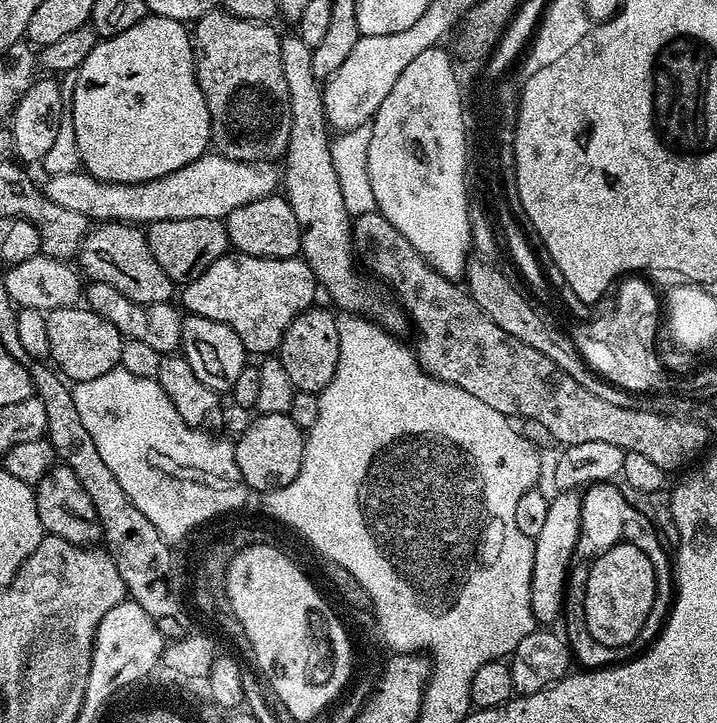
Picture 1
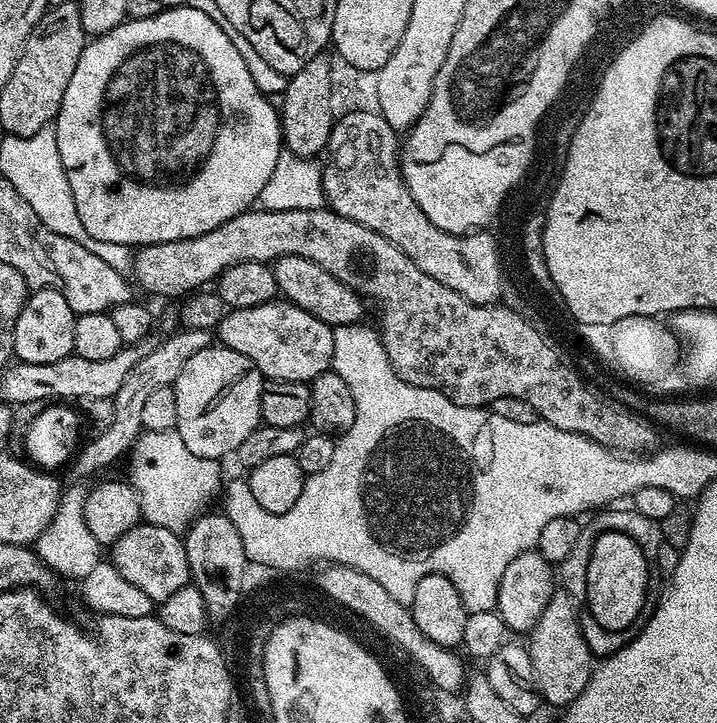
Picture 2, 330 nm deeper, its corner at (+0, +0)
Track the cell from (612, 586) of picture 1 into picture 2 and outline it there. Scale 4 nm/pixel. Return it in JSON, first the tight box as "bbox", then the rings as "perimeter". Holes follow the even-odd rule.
{"bbox":[586,532,649,632],"perimeter":[[[601,532],[593,544],[586,577],[586,608],[600,628],[620,632],[632,628],[646,598],[649,562],[638,542],[624,533]]]}

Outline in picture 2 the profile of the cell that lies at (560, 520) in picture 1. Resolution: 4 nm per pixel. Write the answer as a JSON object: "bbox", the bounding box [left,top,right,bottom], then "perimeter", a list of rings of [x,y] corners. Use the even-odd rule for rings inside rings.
{"bbox":[526,590,594,706],"perimeter":[[[557,590],[526,640],[530,662],[534,666],[536,689],[545,705],[567,706],[574,703],[578,694],[586,690],[586,682],[590,682],[592,677],[594,659],[592,660],[592,652],[588,649],[588,640],[580,629],[580,616],[576,610],[578,604],[570,594]]]}

